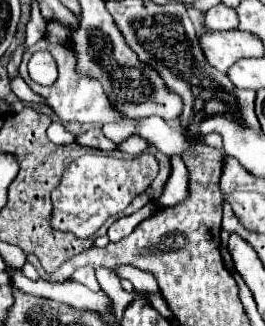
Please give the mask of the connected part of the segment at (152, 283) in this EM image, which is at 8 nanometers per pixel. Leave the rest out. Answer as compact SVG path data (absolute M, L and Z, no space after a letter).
M121 267L121 269L117 269L117 275L123 277L123 279L129 279L137 291L147 291L147 293L159 291L159 285L157 285L155 277L147 271L139 271L135 267Z

